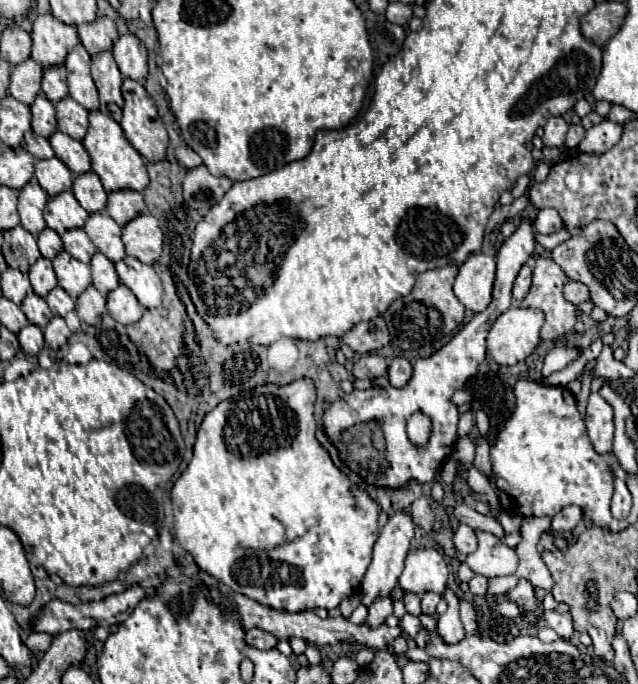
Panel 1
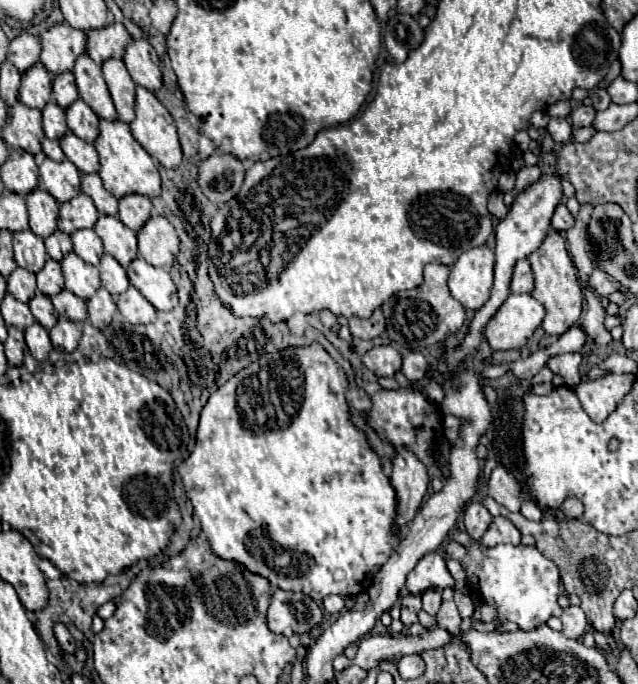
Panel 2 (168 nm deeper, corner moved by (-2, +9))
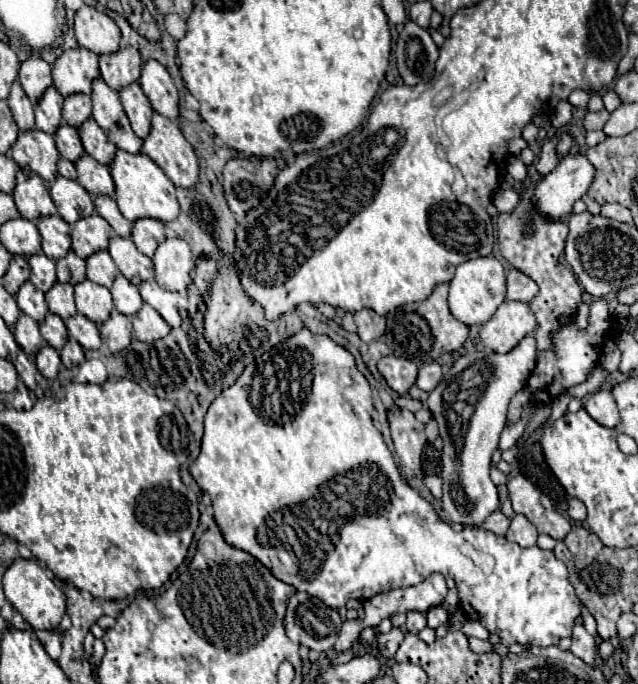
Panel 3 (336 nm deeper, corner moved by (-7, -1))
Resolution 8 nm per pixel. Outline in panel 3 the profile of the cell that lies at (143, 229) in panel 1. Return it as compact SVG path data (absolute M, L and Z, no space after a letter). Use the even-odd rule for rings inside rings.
M167 238L161 242L153 254L153 266L155 266L155 280L175 292L185 292L191 284L191 272L193 272L193 256L189 250L189 244L181 238Z

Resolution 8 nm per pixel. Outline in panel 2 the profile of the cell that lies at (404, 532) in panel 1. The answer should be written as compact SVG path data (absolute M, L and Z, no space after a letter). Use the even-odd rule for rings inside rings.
M402 446L396 450L390 480L398 492L398 526L406 528L420 508L430 482L426 466L416 458L416 454Z

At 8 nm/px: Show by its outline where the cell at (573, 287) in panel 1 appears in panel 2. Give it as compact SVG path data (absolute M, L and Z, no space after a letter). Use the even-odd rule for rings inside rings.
M594 268L592 276L590 276L590 286L596 290L596 294L600 298L608 298L612 292L616 292L620 286L618 286L618 280L610 278L610 274L606 274L604 270L600 268Z

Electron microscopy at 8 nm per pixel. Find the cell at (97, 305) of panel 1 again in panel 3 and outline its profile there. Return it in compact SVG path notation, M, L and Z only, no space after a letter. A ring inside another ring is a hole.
M113 310L109 318L99 326L103 346L109 354L119 354L131 342L131 320Z

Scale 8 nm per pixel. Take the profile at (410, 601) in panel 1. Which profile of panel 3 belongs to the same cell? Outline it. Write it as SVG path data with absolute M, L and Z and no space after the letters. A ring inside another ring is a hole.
M407 612L407 624L405 626L409 628L409 632L417 634L419 630L423 630L427 626L425 614L421 614L421 612Z

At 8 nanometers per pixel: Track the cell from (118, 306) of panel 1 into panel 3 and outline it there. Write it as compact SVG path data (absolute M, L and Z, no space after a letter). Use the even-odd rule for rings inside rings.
M143 304L139 312L129 316L129 320L133 324L133 336L141 342L159 340L171 330L169 324L159 316L159 312L155 312L149 304Z

